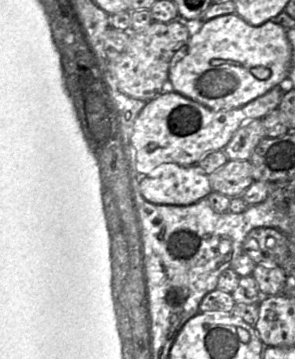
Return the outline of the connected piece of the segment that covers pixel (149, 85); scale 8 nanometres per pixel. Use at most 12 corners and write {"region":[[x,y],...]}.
{"region":[[179,20],[129,33],[109,59],[123,94],[149,102],[169,87],[190,34]]}

